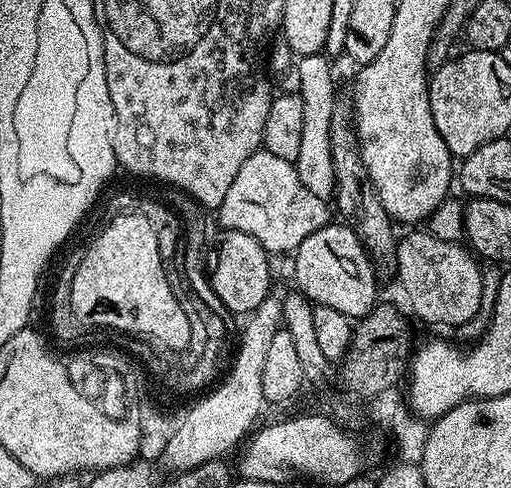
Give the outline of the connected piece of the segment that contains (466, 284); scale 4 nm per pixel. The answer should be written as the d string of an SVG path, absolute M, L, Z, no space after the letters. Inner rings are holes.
M428 230L410 232L413 232L410 236L402 235L397 245L395 276L401 279L401 288L414 314L425 324L454 326L475 318L479 310L482 265L475 259L474 253L460 243L435 238Z

